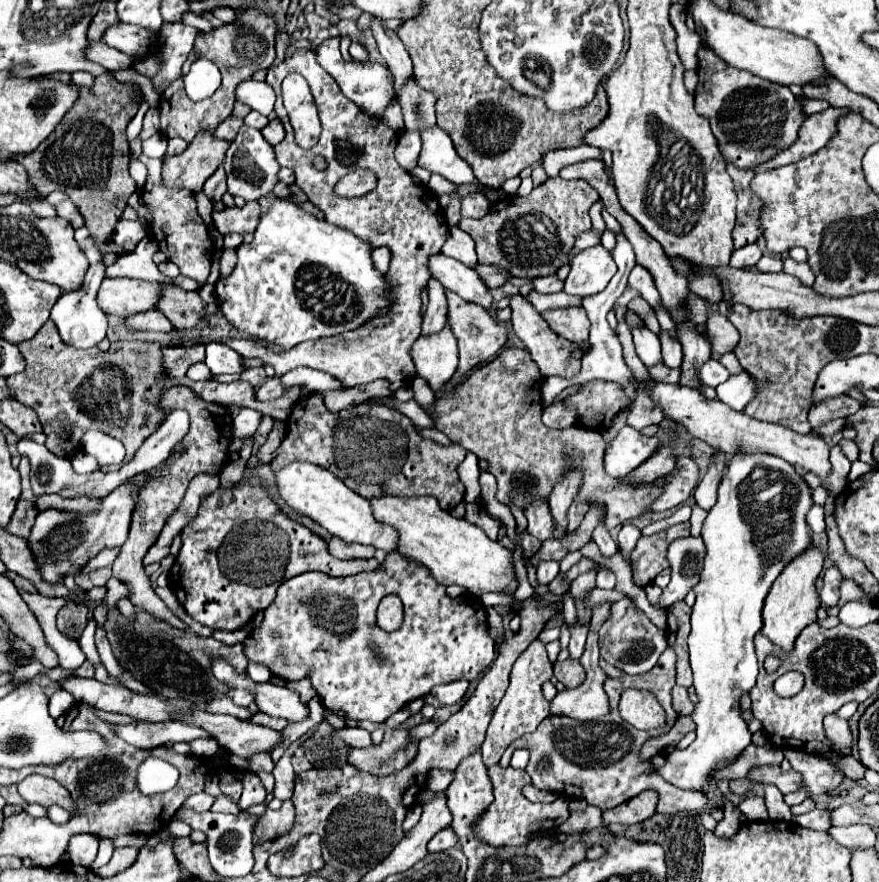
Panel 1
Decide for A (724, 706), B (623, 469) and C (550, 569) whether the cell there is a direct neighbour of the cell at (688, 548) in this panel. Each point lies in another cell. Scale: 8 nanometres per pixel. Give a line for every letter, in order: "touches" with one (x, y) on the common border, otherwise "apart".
A: touches (702, 564)
B: apart
C: apart

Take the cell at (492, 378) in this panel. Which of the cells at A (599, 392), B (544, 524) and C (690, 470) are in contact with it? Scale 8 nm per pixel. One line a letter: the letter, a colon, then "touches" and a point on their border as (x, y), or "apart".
A: touches (588, 427)
B: touches (535, 499)
C: touches (659, 495)

